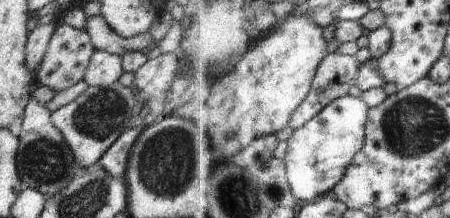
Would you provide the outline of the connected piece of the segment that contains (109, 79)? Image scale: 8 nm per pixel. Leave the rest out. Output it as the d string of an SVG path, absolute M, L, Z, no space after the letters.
M94 50L83 80L89 86L107 88L119 81L123 72L122 59L117 54Z

